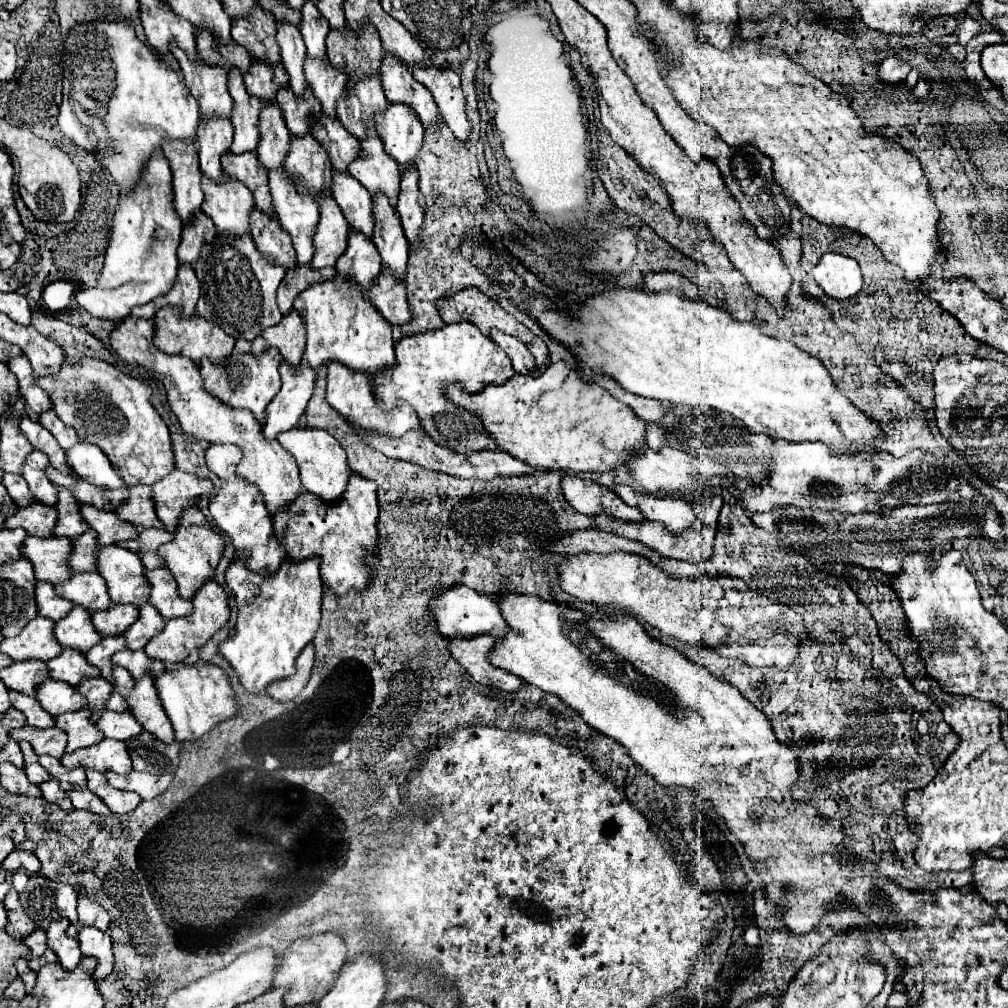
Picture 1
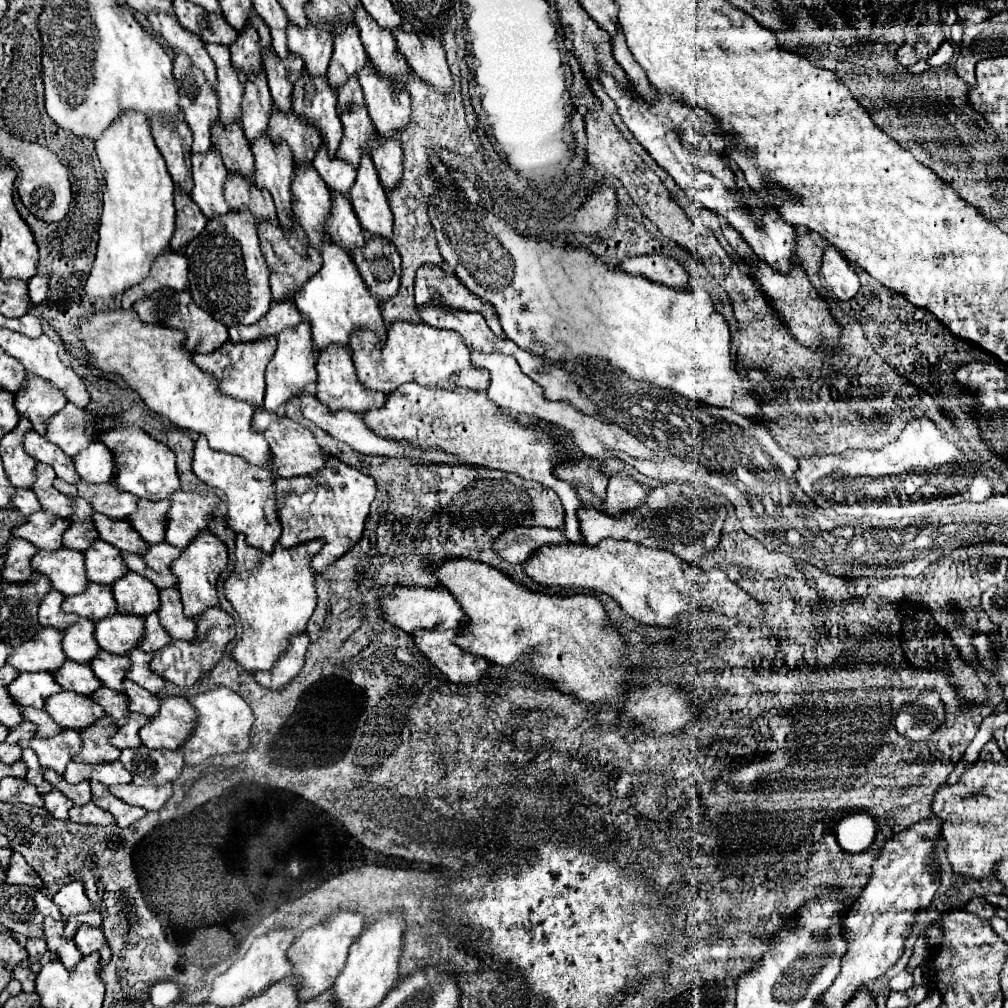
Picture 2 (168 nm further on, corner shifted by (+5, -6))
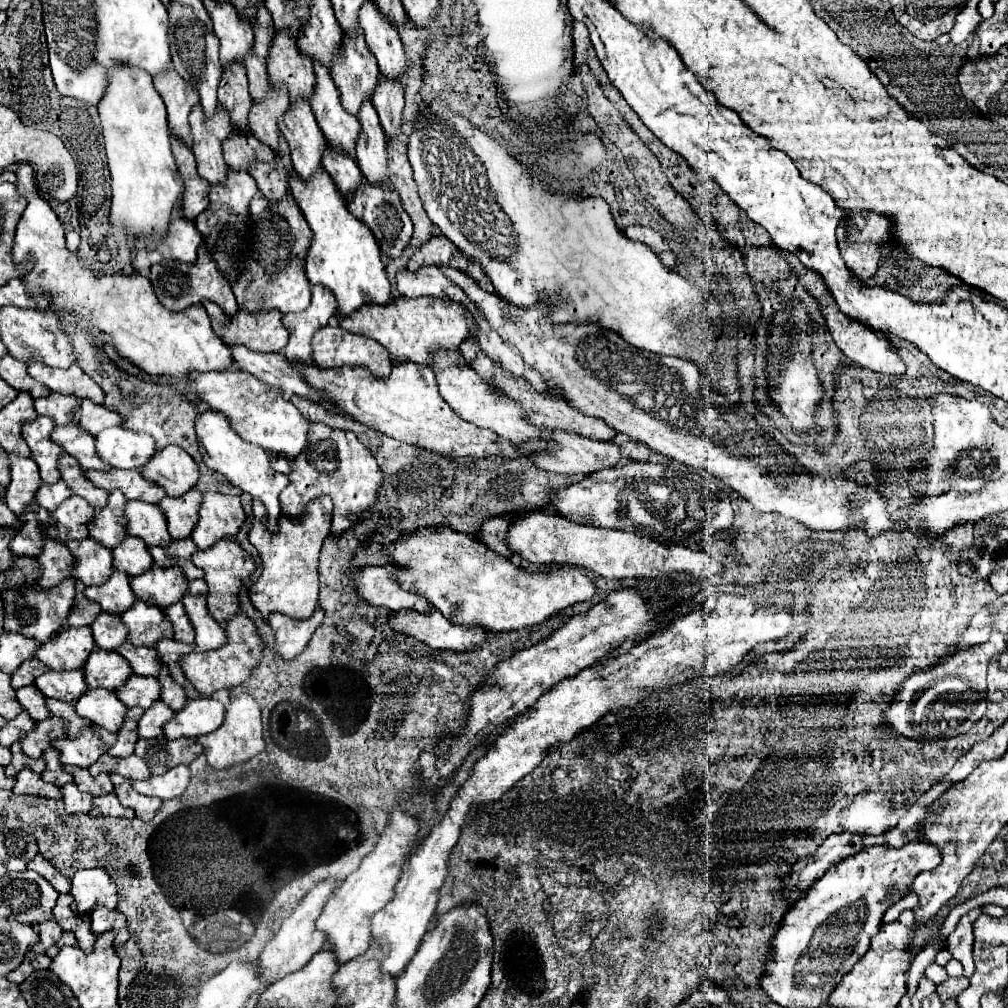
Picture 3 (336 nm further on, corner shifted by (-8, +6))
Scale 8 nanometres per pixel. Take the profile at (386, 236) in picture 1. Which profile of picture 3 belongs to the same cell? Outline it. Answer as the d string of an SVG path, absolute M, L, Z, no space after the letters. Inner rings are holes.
M369 100L361 104L359 122L361 122L361 136L357 138L355 160L369 184L389 184L385 132Z

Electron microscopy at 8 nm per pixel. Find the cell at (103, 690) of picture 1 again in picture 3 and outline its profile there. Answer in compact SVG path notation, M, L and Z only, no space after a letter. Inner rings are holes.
M131 676L121 688L117 688L117 696L129 708L141 706L147 710L161 698L161 684L155 676Z

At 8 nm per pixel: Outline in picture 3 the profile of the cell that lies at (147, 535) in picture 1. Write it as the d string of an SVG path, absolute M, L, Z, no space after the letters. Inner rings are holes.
M181 538L181 540L173 540L167 548L149 548L153 560L157 566L161 568L169 568L169 566L181 566L185 576L189 580L197 580L203 578L205 574L191 562L193 552L197 552L197 546L193 544L191 538Z

